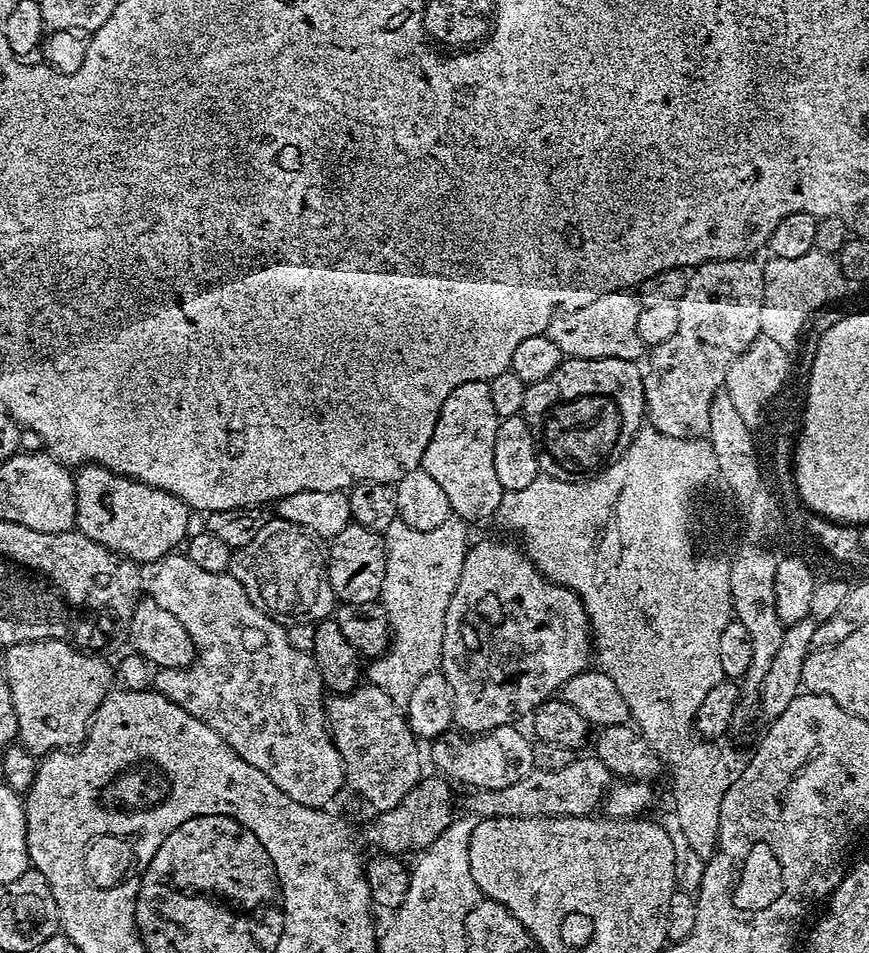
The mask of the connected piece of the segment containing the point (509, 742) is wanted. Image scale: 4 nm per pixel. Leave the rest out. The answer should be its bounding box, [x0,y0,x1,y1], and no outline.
[435,724,534,790]

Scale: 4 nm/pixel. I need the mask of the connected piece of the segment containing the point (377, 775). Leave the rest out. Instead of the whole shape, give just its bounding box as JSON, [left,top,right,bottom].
[326,684,422,813]

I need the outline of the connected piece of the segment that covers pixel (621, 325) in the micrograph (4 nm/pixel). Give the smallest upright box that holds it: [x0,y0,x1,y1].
[546,291,646,361]

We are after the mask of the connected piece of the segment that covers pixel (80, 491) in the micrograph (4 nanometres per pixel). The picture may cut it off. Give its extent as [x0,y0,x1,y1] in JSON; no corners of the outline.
[74,464,190,566]

